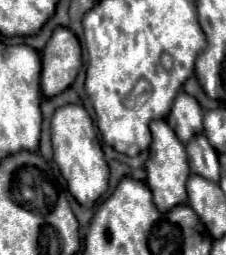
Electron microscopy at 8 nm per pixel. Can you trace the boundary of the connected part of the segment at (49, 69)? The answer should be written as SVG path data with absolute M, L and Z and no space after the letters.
M56 28L42 50L42 92L46 98L64 92L82 66L80 42L68 28Z

